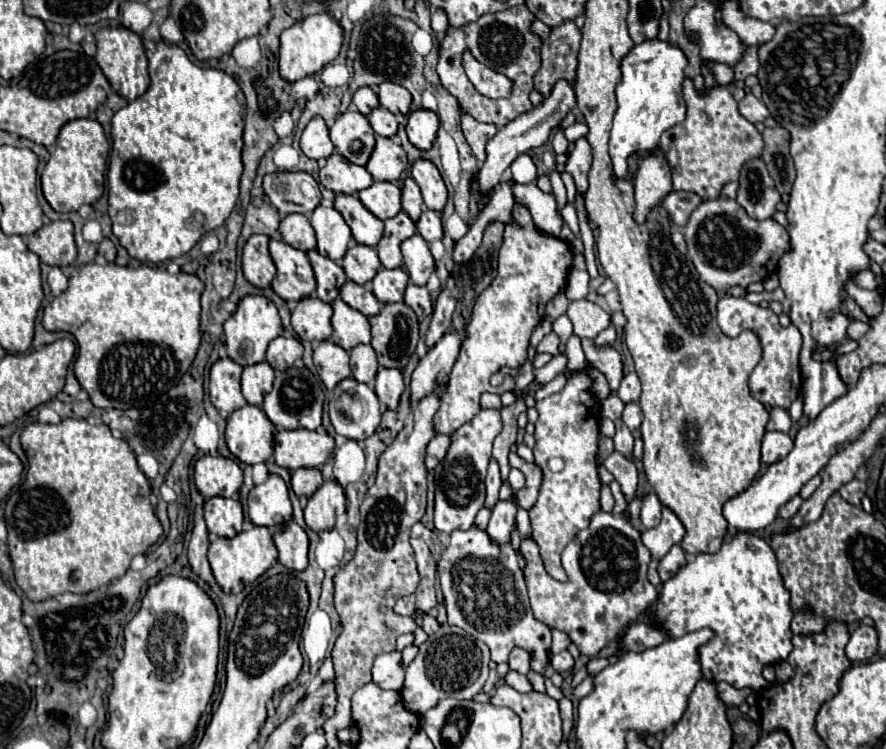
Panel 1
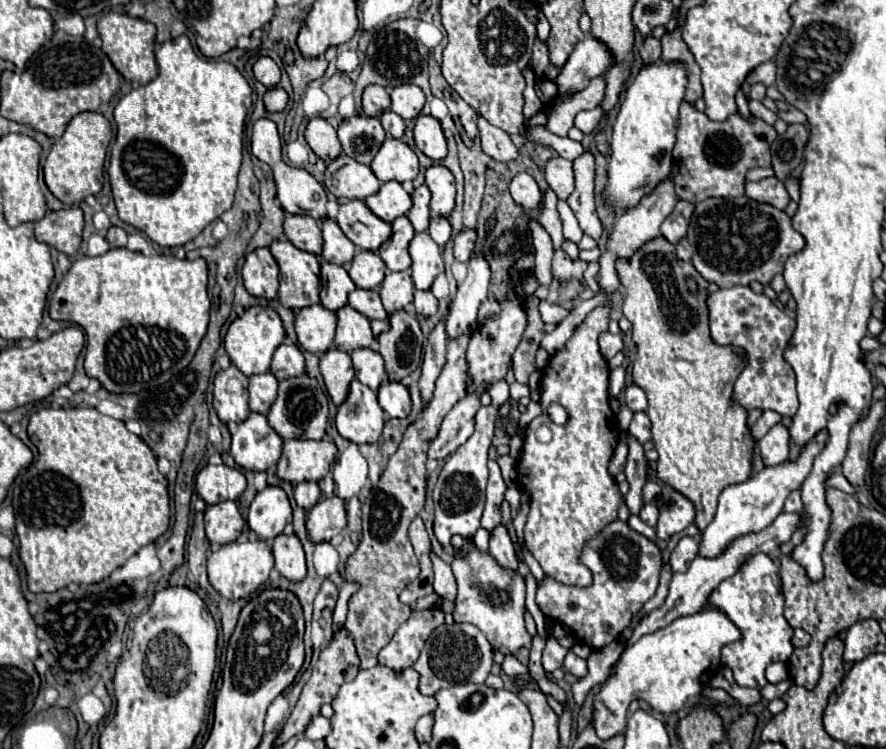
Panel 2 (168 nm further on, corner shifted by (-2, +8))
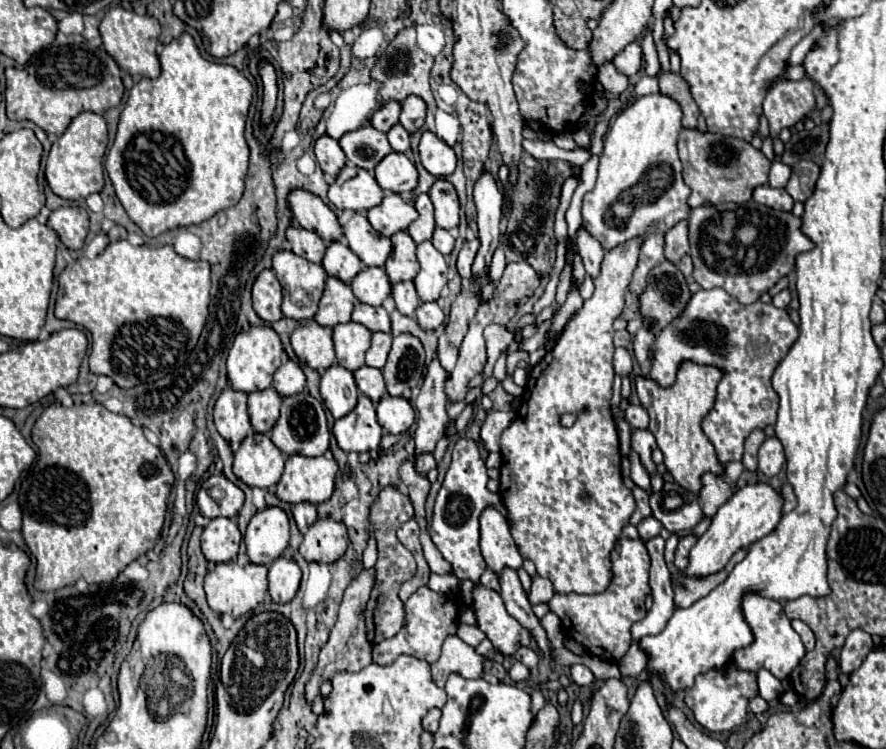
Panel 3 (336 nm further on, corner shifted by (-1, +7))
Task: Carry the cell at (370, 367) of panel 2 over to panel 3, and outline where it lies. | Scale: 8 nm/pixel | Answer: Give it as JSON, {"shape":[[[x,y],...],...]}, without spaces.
{"shape":[[[364,365],[362,369],[358,369],[358,373],[354,373],[354,379],[356,379],[356,385],[358,385],[360,393],[364,393],[366,397],[370,397],[374,405],[386,395],[384,377],[382,377],[380,369]]]}

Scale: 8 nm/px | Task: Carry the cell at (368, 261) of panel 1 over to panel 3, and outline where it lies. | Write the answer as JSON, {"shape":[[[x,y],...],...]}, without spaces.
{"shape":[[[366,267],[352,281],[352,291],[362,303],[372,305],[372,307],[380,307],[384,303],[384,299],[392,293],[392,285],[390,285],[384,269]]]}

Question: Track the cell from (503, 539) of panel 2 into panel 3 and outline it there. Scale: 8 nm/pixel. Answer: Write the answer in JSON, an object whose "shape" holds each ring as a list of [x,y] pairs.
{"shape":[[[506,569],[506,573],[500,573],[500,595],[504,599],[504,605],[506,605],[506,611],[522,625],[528,629],[528,633],[536,639],[542,655],[546,659],[552,659],[552,643],[550,639],[546,637],[546,631],[542,629],[540,625],[540,619],[532,613],[532,605],[528,601],[528,595],[526,591],[522,589],[520,585],[520,579],[518,579],[518,573],[514,573],[514,569]]]}

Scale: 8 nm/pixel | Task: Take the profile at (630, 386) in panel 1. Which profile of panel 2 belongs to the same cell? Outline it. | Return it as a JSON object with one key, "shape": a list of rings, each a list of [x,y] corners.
{"shape":[[[637,384],[625,386],[623,396],[625,396],[627,406],[629,406],[633,412],[639,412],[639,410],[645,410],[645,408],[647,408],[647,396],[645,396],[645,392],[643,392]]]}

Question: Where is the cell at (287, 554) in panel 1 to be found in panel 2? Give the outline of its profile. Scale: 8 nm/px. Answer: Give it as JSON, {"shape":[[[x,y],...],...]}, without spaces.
{"shape":[[[279,534],[271,542],[275,568],[289,580],[303,580],[307,574],[303,544],[295,534]]]}

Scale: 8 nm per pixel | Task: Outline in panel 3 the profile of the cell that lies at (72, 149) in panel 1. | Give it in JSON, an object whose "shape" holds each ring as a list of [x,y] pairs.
{"shape":[[[80,113],[68,125],[64,135],[52,143],[48,161],[46,161],[46,181],[50,189],[62,199],[84,199],[92,193],[102,191],[104,187],[104,153],[108,145],[106,121],[98,113]]]}

